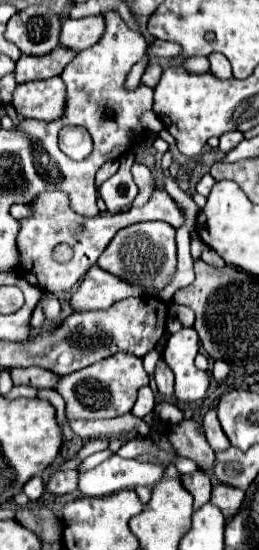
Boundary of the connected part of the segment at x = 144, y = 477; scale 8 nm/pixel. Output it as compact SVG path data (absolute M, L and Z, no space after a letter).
M118 454L104 460L92 470L78 472L78 490L84 496L110 496L114 492L148 486L154 488L162 480L166 466L160 462L124 460Z

